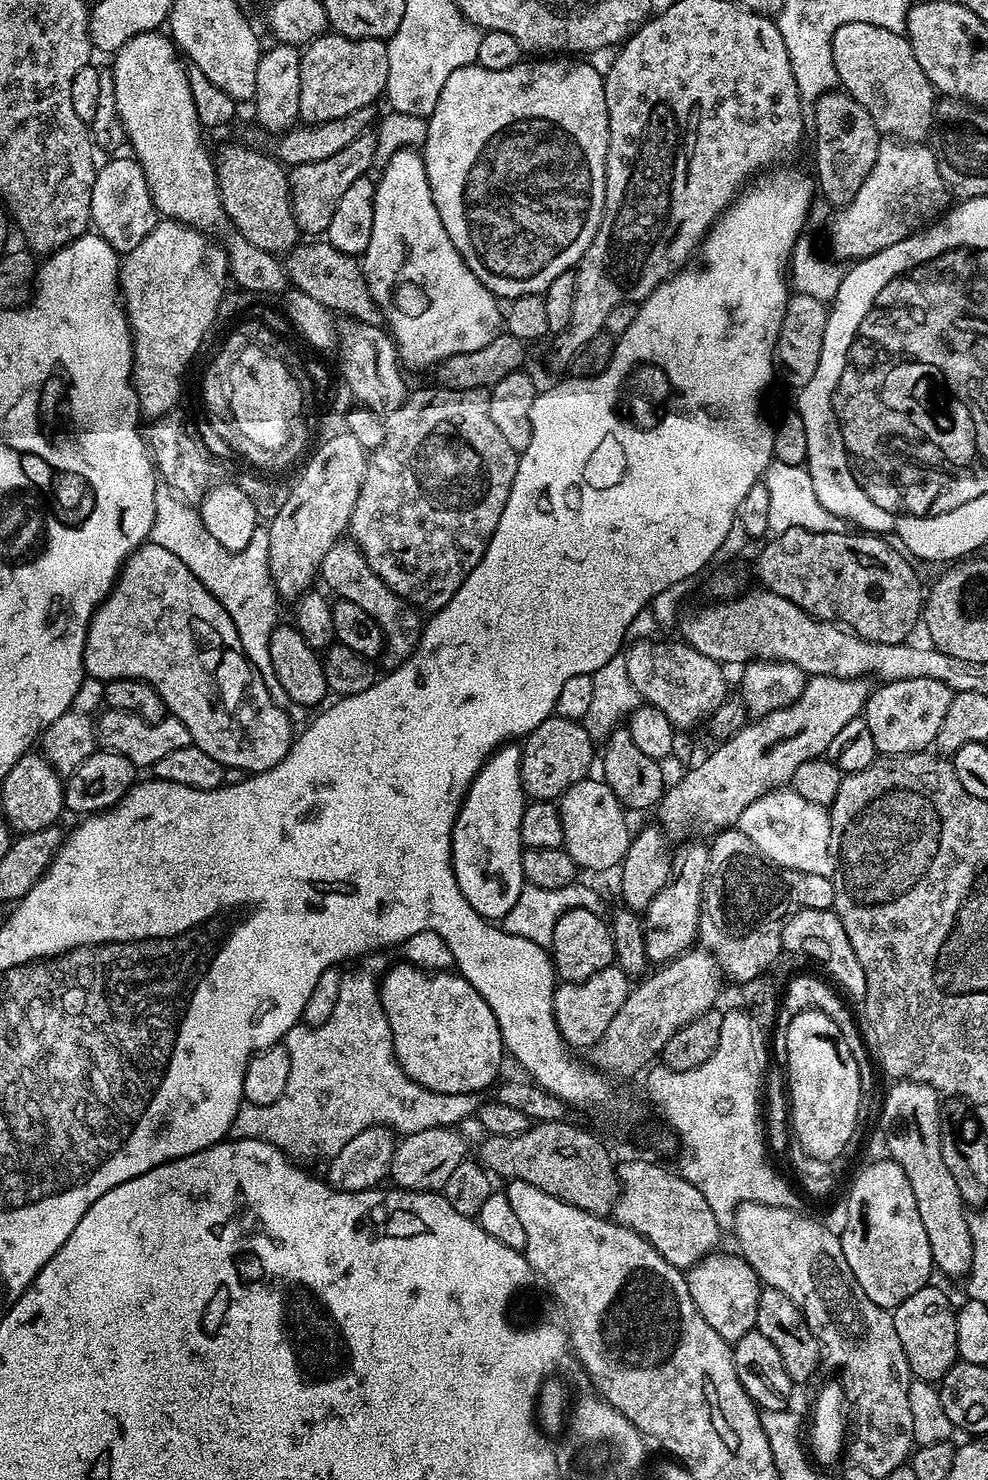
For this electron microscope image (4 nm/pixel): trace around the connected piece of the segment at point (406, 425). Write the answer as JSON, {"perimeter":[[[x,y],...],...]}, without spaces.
{"perimeter":[[[431,386],[432,388],[420,388],[411,393],[405,399],[402,406],[395,408],[393,412],[387,413],[384,420],[384,437],[380,440],[380,445],[374,447],[368,453],[368,465],[366,466],[366,478],[362,478],[362,490],[358,490],[358,502],[354,502],[354,514],[350,518],[348,527],[350,529],[351,539],[362,550],[366,562],[382,582],[394,594],[408,601],[409,604],[417,609],[435,610],[441,608],[466,582],[470,570],[478,566],[478,562],[486,554],[486,546],[502,518],[502,510],[506,510],[506,498],[510,498],[510,486],[514,486],[514,474],[518,470],[519,455],[506,442],[506,437],[494,426],[494,421],[490,419],[490,402],[488,401],[488,392],[482,388],[474,390],[454,390],[453,388],[441,388]]]}

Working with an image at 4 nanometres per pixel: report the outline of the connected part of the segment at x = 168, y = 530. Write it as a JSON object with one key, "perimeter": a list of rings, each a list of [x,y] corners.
{"perimeter":[[[164,482],[156,485],[154,506],[156,513],[151,543],[170,550],[170,554],[178,554],[178,558],[190,566],[202,586],[206,586],[206,590],[210,590],[210,594],[222,602],[226,614],[230,614],[234,622],[234,630],[238,630],[239,648],[248,655],[248,661],[260,671],[261,676],[268,678],[266,690],[270,690],[274,702],[281,708],[291,709],[293,702],[286,690],[282,690],[282,682],[272,678],[276,671],[274,662],[270,662],[270,634],[278,623],[278,597],[270,574],[270,538],[267,527],[258,526],[254,530],[254,538],[250,538],[241,552],[231,552],[211,536],[210,530],[206,530],[199,511],[189,501],[177,496],[176,491]]]}

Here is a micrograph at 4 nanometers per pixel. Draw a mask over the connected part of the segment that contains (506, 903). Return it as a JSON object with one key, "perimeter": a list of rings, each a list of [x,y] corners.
{"perimeter":[[[500,745],[484,761],[464,797],[452,827],[452,869],[458,890],[485,920],[500,922],[518,900],[526,881],[522,870],[525,847],[520,842],[526,793],[520,773],[521,745]]]}

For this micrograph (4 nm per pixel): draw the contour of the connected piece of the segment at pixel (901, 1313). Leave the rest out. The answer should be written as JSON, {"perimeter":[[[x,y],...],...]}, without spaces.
{"perimeter":[[[926,1286],[922,1290],[914,1290],[910,1298],[906,1298],[897,1308],[891,1309],[894,1330],[898,1330],[898,1342],[902,1342],[902,1350],[906,1354],[908,1369],[917,1380],[938,1382],[952,1369],[958,1360],[958,1330],[956,1326],[956,1308],[952,1300],[940,1288]]]}

